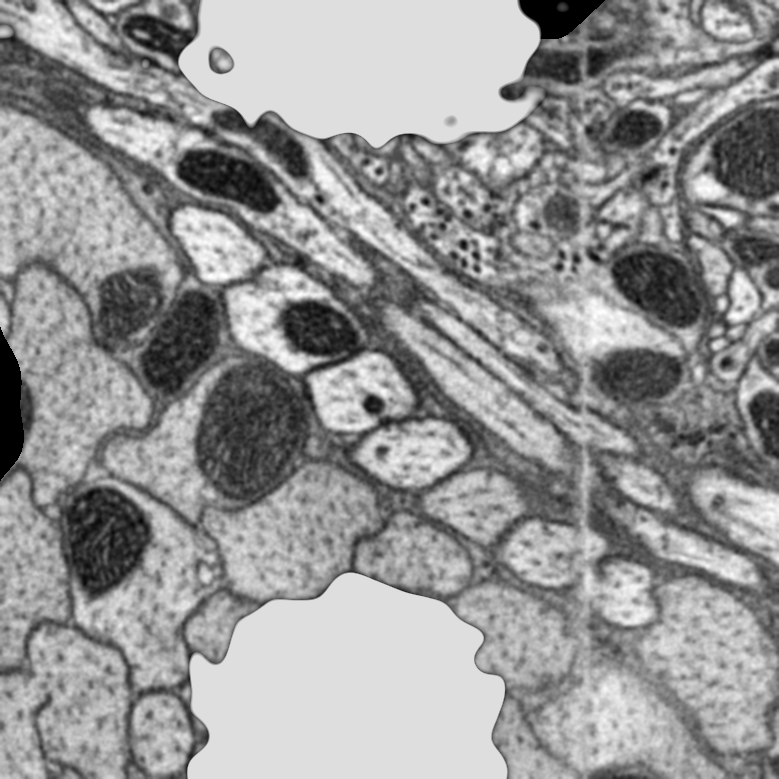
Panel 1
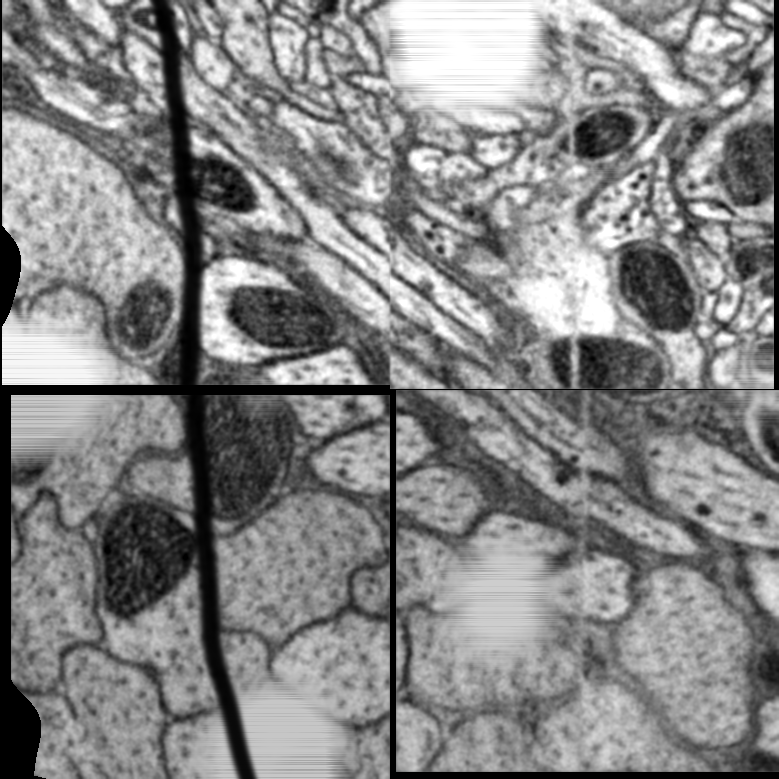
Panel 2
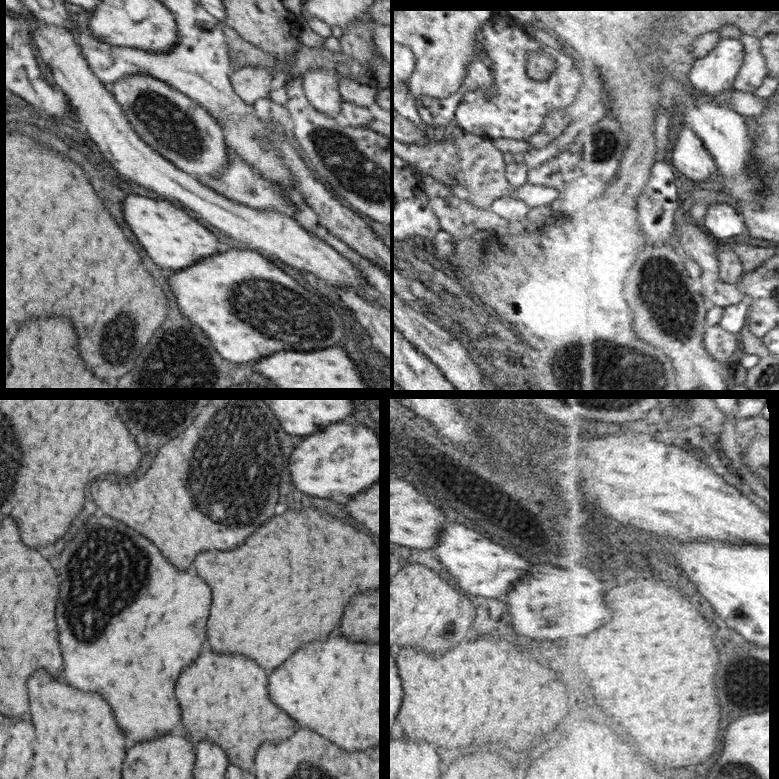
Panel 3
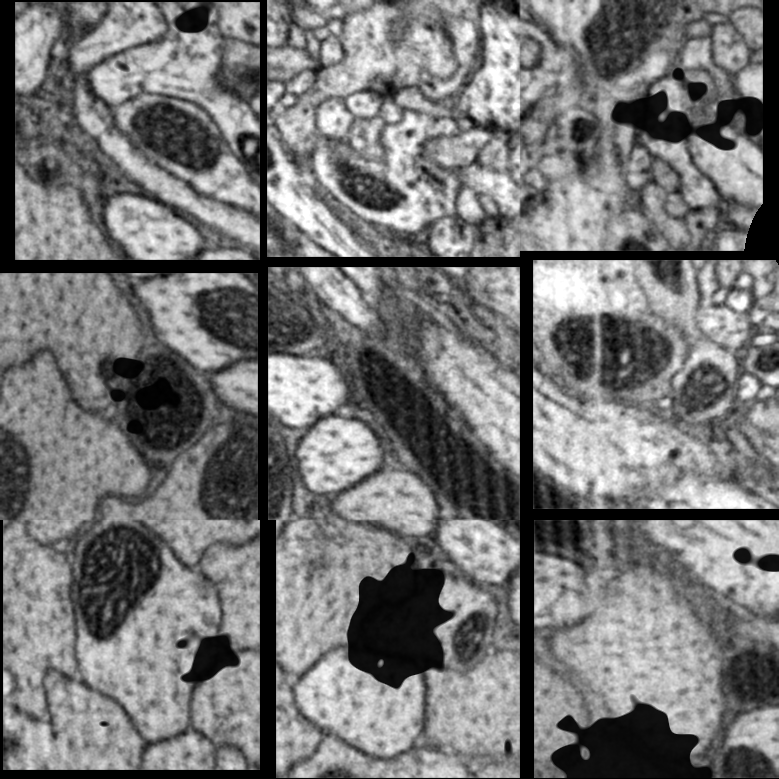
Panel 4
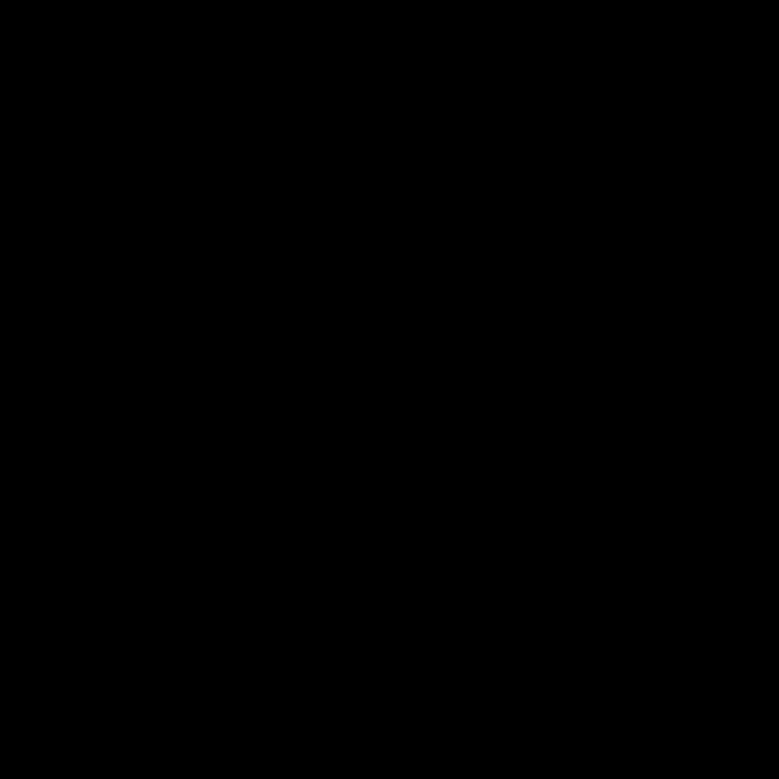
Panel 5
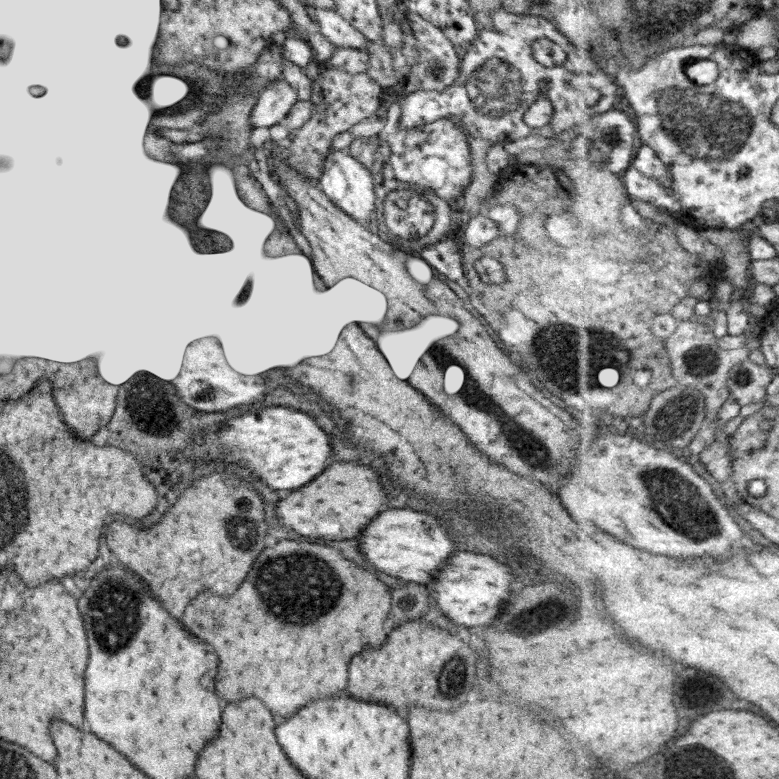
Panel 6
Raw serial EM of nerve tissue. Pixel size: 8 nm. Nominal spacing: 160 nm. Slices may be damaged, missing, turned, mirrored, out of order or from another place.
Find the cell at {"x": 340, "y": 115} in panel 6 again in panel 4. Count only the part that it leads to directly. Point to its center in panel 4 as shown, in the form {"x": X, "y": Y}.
{"x": 376, "y": 60}

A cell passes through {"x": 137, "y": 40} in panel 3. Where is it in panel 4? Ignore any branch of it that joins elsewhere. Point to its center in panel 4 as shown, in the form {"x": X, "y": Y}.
{"x": 133, "y": 20}

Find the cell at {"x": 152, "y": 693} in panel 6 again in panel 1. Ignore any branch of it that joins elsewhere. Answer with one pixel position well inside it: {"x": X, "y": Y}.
{"x": 137, "y": 571}

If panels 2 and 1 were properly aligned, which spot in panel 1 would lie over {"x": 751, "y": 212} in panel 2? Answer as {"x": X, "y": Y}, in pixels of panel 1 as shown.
{"x": 759, "y": 213}

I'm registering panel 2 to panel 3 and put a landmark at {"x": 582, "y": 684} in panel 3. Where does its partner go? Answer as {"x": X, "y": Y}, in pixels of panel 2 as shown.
{"x": 591, "y": 668}

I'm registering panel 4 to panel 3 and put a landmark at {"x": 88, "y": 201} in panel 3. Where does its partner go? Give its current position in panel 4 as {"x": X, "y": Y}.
{"x": 97, "y": 205}

